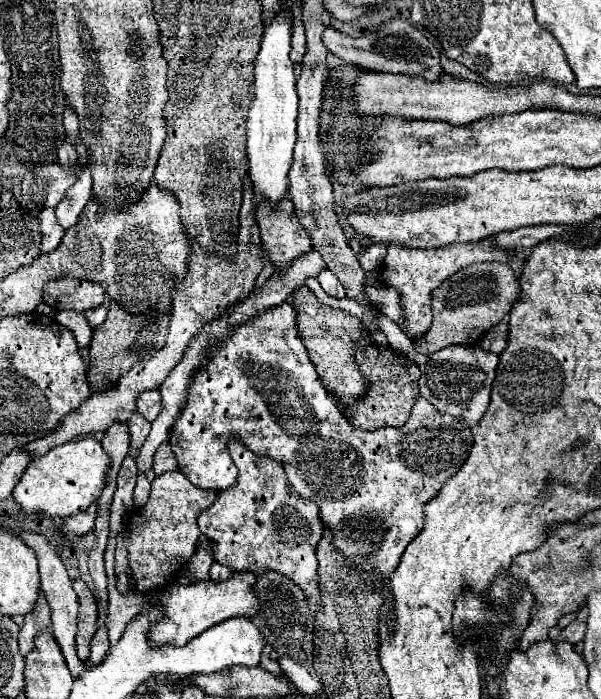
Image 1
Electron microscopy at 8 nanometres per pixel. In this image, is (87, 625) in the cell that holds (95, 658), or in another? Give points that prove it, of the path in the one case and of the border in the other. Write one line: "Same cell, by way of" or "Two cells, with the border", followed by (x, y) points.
Two cells, with the border (88, 663), (90, 656), (90, 643), (92, 637), (94, 636), (94, 633), (96, 633), (99, 627)

